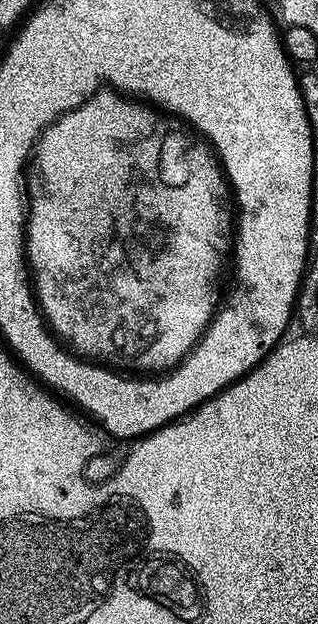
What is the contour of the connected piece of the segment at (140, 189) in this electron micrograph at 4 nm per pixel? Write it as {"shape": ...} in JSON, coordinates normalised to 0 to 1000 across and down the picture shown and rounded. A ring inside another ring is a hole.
{"shape":[[[311,144],[245,173],[186,186],[132,213],[101,250],[101,269],[104,263],[107,296],[88,301],[82,413],[101,444],[101,466],[173,540],[217,553],[248,572],[371,593],[437,590],[447,599],[497,599],[569,583],[645,535],[648,524],[692,494],[686,473],[698,468],[698,434],[708,429],[714,434],[739,396],[742,330],[717,314],[704,279],[692,279],[692,256],[667,240],[654,240],[645,223],[544,184],[513,183],[431,159],[399,157],[368,144]]]}

